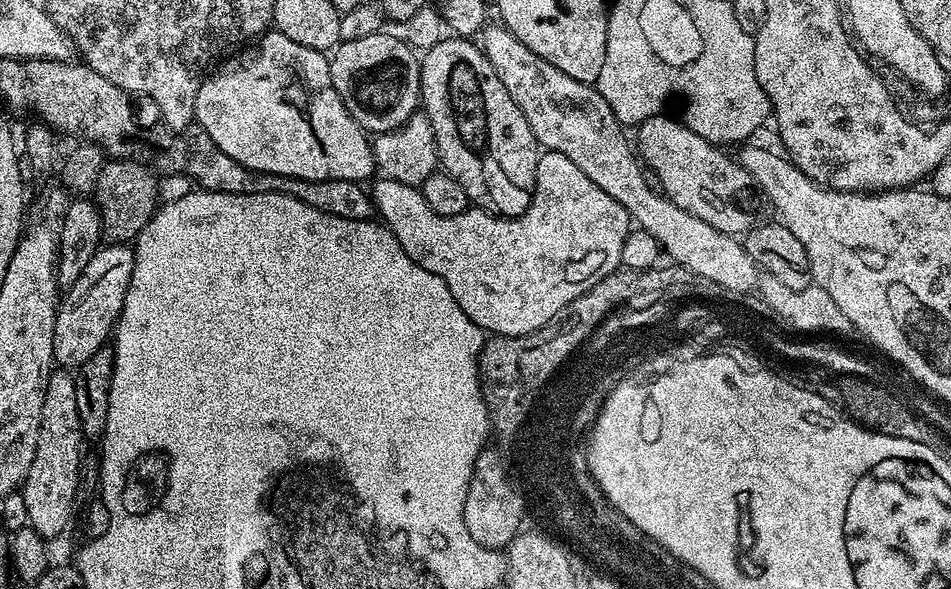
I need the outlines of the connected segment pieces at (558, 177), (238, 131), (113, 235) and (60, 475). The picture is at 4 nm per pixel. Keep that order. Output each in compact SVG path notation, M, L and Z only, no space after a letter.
M541 151L530 206L522 215L511 218L501 218L475 206L469 207L468 211L462 214L453 216L434 214L434 210L430 210L430 206L426 206L426 198L422 198L417 185L383 178L377 179L377 181L377 184L371 185L370 188L372 201L376 207L375 215L382 221L384 227L392 231L394 238L398 238L398 246L402 246L402 250L406 250L406 254L411 260L418 262L418 266L422 266L422 270L430 270L430 274L438 274L438 278L442 278L442 282L446 282L446 286L450 286L450 294L454 294L454 302L458 302L458 306L462 306L466 318L474 321L485 333L498 336L525 336L531 332L537 332L539 328L545 328L547 324L553 323L567 309L568 305L574 302L574 298L578 298L583 292L590 290L598 282L602 282L602 278L606 278L611 272L617 271L621 267L622 248L630 231L628 211L618 202L614 202L614 198L610 198L610 194L606 194L606 190L594 186L594 182L590 182L590 178L586 178L586 174L582 174L582 170L578 170L578 166L574 166L574 162L570 162L570 158L566 158L566 154Z
M269 30L232 55L225 64L217 63L205 75L196 103L195 123L199 131L214 138L218 150L230 154L234 162L247 168L307 180L364 182L368 175L376 172L369 137L350 110L346 110L338 90L334 90L329 57L325 53L310 46L298 46L298 42L286 38L286 34Z
M112 158L98 174L94 189L96 208L100 211L100 227L105 241L128 244L152 220L158 207L158 176L151 167L147 168L136 158Z
M56 370L48 377L46 398L42 402L42 422L38 434L38 446L34 450L34 462L30 462L28 477L24 479L22 491L26 502L28 527L33 528L45 540L55 541L55 536L60 536L68 528L72 520L72 507L76 504L76 487L82 484L82 451L80 447L86 444L84 431L80 429L78 418L78 398L74 395L76 381L67 371Z

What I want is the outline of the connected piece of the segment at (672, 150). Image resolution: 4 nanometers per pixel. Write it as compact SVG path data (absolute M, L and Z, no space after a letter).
M672 114L651 116L638 126L638 132L640 132L638 156L646 165L647 171L654 177L654 180L654 175L656 175L657 181L655 180L655 183L658 185L659 191L663 192L670 202L674 202L674 206L694 214L694 218L702 218L702 222L714 226L714 230L735 237L749 232L754 226L752 211L756 208L755 202L752 201L752 192L754 193L752 175L733 157L731 160L724 153L727 151L723 147L706 142L706 138L694 134L694 130L687 128L675 115L668 115Z

